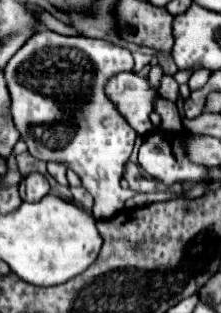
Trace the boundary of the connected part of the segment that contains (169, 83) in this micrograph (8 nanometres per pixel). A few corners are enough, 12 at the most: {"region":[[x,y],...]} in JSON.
{"region":[[163,76],[159,96],[171,102],[179,98],[179,84]]}

